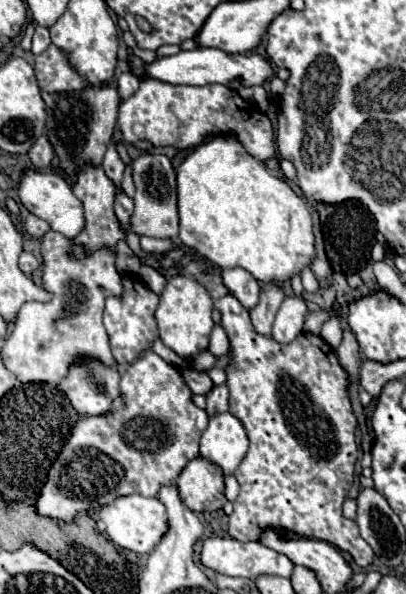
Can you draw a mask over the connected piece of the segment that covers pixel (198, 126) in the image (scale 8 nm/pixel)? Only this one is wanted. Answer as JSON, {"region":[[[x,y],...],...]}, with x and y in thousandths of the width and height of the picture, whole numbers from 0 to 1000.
{"region":[[[347,135],[342,152],[298,172],[288,215],[313,242],[367,236],[377,246],[470,249],[495,242],[510,226],[584,226],[603,253],[638,273],[677,263],[677,226],[667,202],[603,172],[584,155],[544,141],[515,145],[416,145],[411,138]]]}

